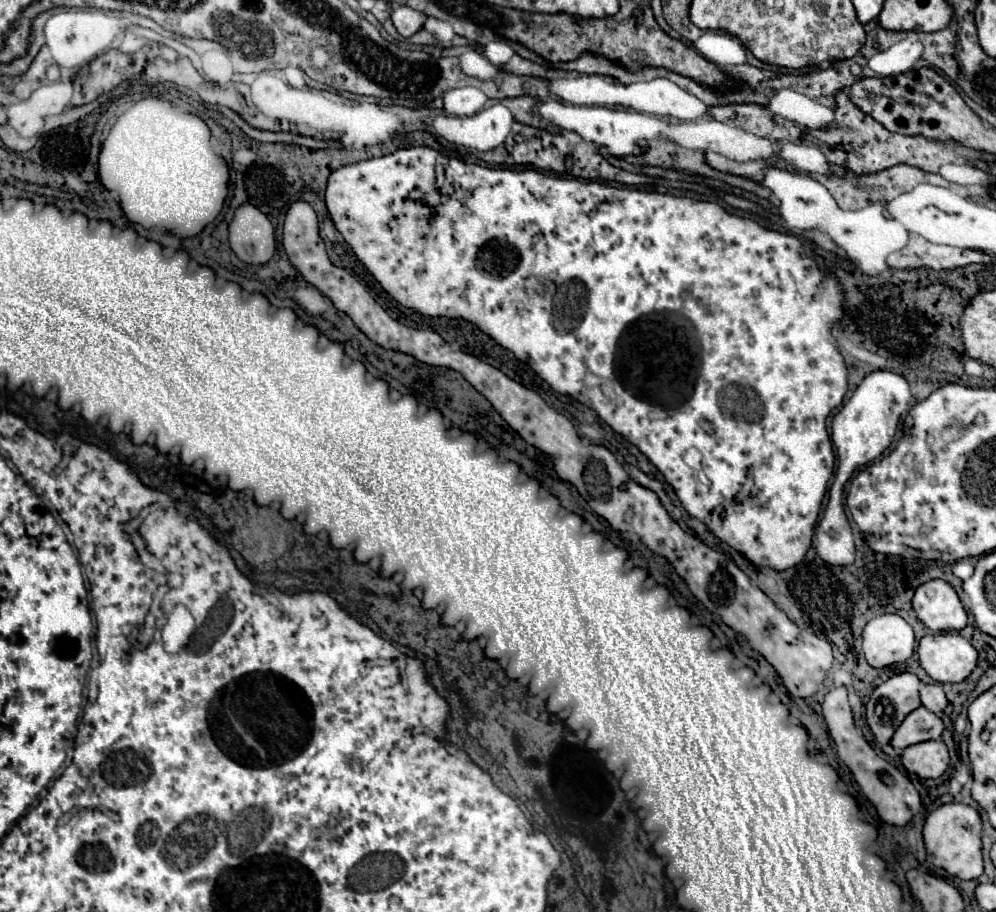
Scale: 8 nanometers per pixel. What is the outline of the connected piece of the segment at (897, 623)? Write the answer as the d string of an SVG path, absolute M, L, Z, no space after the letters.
M898 614L876 616L862 632L862 650L872 668L904 662L912 656L914 632Z

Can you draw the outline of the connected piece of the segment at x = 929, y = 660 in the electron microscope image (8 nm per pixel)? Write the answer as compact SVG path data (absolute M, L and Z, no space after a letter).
M960 634L924 636L918 646L920 666L934 682L962 682L976 668L978 652Z

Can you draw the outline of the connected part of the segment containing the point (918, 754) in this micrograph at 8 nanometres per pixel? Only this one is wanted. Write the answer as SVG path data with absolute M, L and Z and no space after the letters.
M928 740L926 744L914 744L902 752L902 764L910 774L918 774L920 778L940 778L948 768L948 748L942 740Z

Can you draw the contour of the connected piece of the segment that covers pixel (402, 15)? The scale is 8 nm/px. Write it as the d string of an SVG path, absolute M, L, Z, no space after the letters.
M396 6L392 12L392 22L394 22L394 28L398 30L400 36L410 38L412 34L416 34L424 26L426 16L410 6Z

